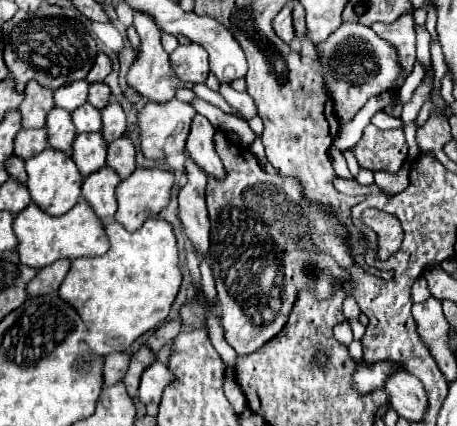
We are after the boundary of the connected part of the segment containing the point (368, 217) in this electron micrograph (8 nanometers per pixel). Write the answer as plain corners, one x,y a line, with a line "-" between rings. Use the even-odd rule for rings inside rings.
370,208
363,212
362,222
378,236
380,260
386,260
400,249
404,234
399,220
394,215

